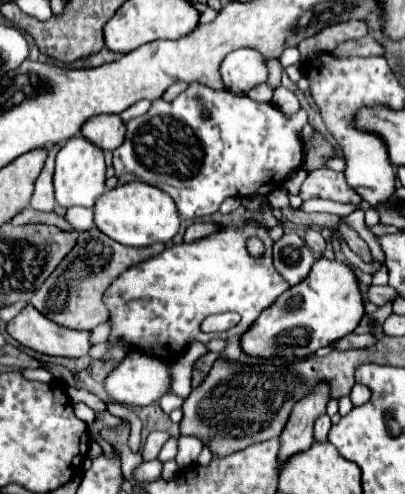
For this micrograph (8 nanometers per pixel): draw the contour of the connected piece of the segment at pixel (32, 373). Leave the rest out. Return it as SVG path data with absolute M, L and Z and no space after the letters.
M39 368L39 370L19 370L23 374L23 378L27 380L39 380L39 382L51 382L53 380L53 374L45 368Z

